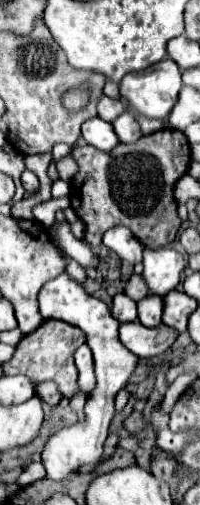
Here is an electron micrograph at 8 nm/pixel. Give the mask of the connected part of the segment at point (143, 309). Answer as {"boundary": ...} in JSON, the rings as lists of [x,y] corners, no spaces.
{"boundary":[[[148,295],[148,299],[138,301],[138,321],[146,327],[158,327],[162,323],[162,297]]]}

